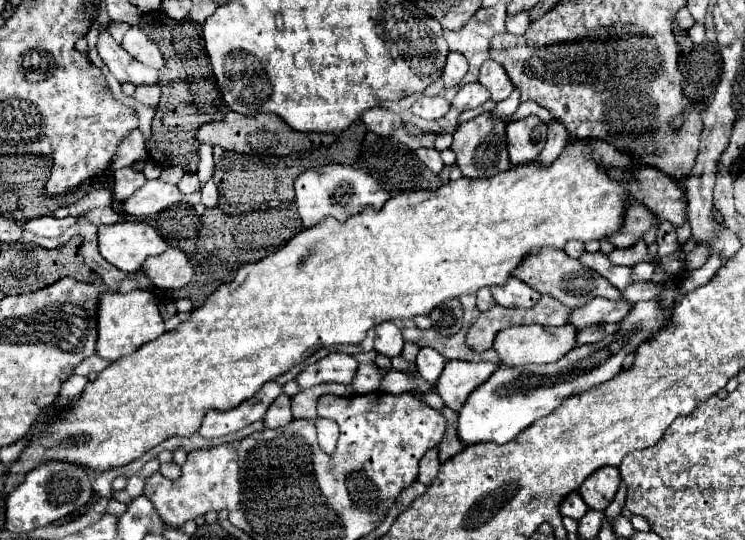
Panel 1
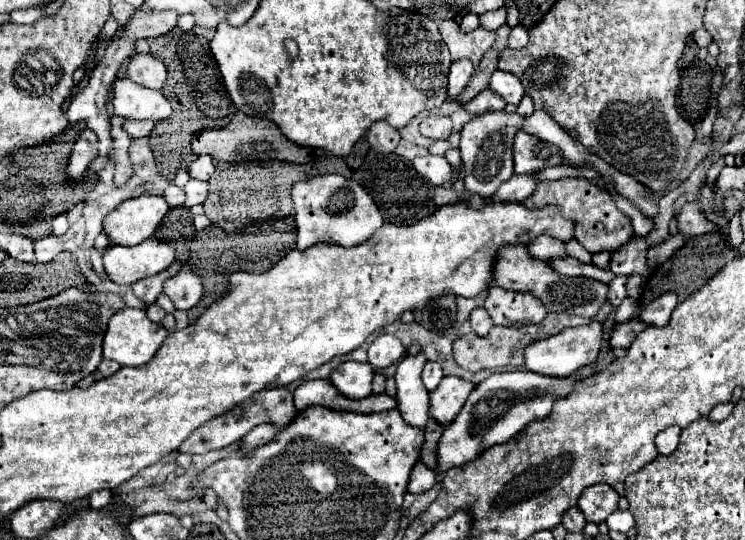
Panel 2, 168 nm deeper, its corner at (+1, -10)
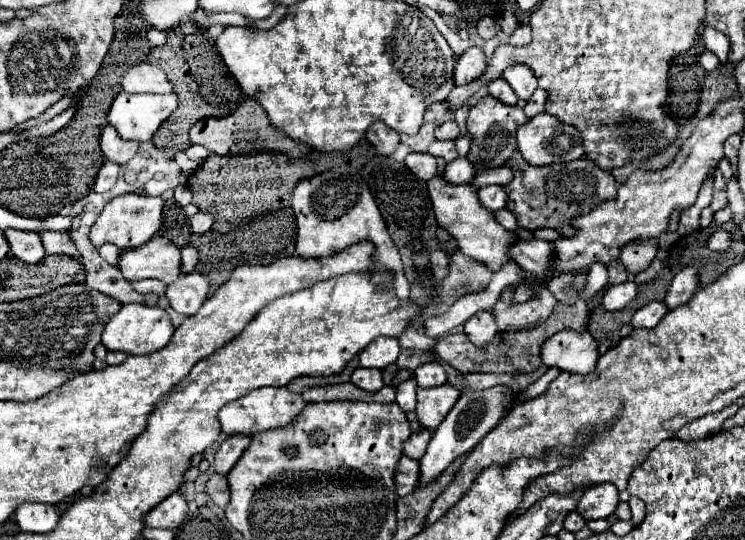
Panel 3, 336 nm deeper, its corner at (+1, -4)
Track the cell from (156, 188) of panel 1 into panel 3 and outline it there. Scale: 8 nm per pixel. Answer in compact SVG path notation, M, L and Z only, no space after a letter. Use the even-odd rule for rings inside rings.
M124 194L114 198L104 208L104 212L100 214L100 218L94 222L90 230L92 246L100 248L102 244L114 244L120 250L132 250L146 244L156 236L156 232L162 226L162 206L164 206L162 198L150 198L142 194Z

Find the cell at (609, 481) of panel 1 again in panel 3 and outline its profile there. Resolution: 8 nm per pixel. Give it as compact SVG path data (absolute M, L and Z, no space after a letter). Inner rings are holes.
M602 482L598 486L590 486L578 502L576 512L582 514L584 520L600 520L614 514L618 506L618 490L610 486L610 482Z

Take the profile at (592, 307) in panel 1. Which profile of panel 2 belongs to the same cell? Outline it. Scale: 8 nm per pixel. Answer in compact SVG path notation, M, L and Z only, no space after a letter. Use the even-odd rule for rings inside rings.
M668 292L664 296L656 298L654 302L650 302L638 314L638 320L642 320L648 326L666 326L674 308L676 308L676 294L674 292Z

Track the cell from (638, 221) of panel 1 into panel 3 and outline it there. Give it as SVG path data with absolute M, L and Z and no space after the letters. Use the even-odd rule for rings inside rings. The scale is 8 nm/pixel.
M516 150L510 156L510 162L506 162L504 166L514 172L514 178L504 186L504 190L508 192L508 210L514 212L518 224L526 230L554 228L562 236L572 236L576 232L570 226L572 218L584 216L604 200L612 200L618 190L614 176L606 170L600 170L594 162L590 162L590 158L578 158L566 164L550 164L538 168L526 164L526 160ZM530 214L534 214L534 218Z

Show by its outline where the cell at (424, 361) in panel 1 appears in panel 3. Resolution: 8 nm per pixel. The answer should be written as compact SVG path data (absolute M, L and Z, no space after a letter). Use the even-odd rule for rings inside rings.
M436 360L420 364L414 370L414 378L416 378L416 382L418 382L420 388L434 388L434 386L446 384L446 372L444 372L442 364L436 362Z

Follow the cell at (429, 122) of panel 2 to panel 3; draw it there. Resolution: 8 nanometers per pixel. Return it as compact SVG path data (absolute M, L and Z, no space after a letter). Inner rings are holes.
M454 120L444 122L436 128L436 140L456 140L460 136L460 128Z

